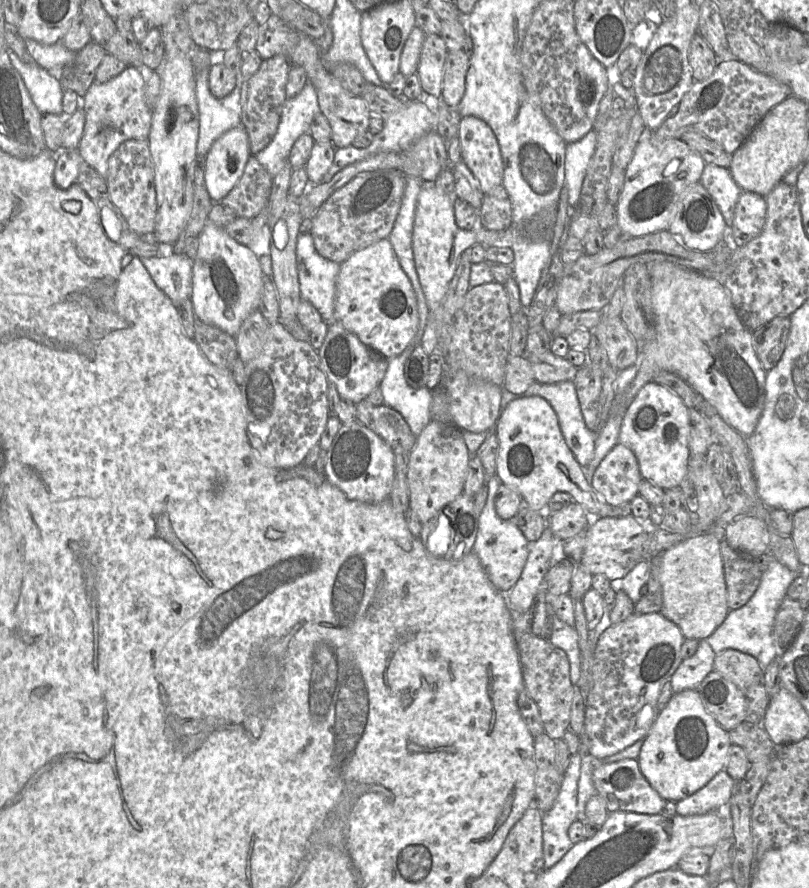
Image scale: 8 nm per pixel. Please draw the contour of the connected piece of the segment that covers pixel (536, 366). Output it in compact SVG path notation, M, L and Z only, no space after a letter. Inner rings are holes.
M526 350L525 355L521 357L526 357L530 361L535 380L540 383L553 384L562 381L573 381L578 371L578 367L571 364L566 358L556 356L551 350L542 354L532 354Z

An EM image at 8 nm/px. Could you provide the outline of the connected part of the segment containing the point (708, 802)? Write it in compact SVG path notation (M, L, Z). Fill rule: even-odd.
M722 770L703 788L676 802L676 813L681 816L691 816L722 810L737 789L737 784L736 780Z

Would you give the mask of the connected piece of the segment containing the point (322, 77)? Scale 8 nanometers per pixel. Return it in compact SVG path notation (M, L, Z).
M298 33L298 43L295 45L290 61L293 65L299 65L305 69L308 81L315 87L320 112L329 122L331 141L336 148L350 146L357 135L368 130L371 112L365 100L347 91L337 78L325 70L324 66L317 59L317 51L314 45L300 33Z

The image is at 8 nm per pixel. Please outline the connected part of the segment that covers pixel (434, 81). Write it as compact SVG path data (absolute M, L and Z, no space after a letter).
M427 34L417 68L417 76L422 90L441 97L443 69L448 49L443 39L436 34Z

